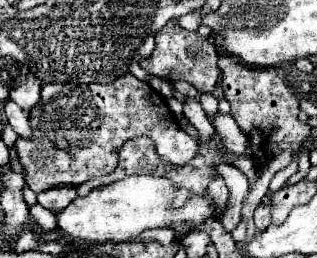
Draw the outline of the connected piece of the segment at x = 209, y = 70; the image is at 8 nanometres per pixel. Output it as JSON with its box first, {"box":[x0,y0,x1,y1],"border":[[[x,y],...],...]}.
{"box":[139,19,221,93],"border":[[[173,19],[173,21],[169,21],[169,23],[159,31],[153,55],[151,55],[149,59],[145,59],[145,63],[139,63],[139,65],[141,65],[141,69],[145,69],[149,75],[161,77],[161,79],[171,81],[171,83],[175,83],[175,81],[187,81],[187,83],[191,83],[197,91],[201,91],[201,93],[211,93],[213,87],[215,87],[215,83],[217,83],[217,79],[219,79],[219,75],[221,75],[221,71],[219,71],[219,67],[217,67],[219,55],[217,55],[217,51],[215,51],[213,39],[209,39],[209,41],[205,41],[205,43],[201,45],[201,59],[189,59],[187,47],[189,47],[191,43],[195,43],[195,41],[197,41],[197,33],[191,33],[191,31],[183,29],[183,27]]]}

